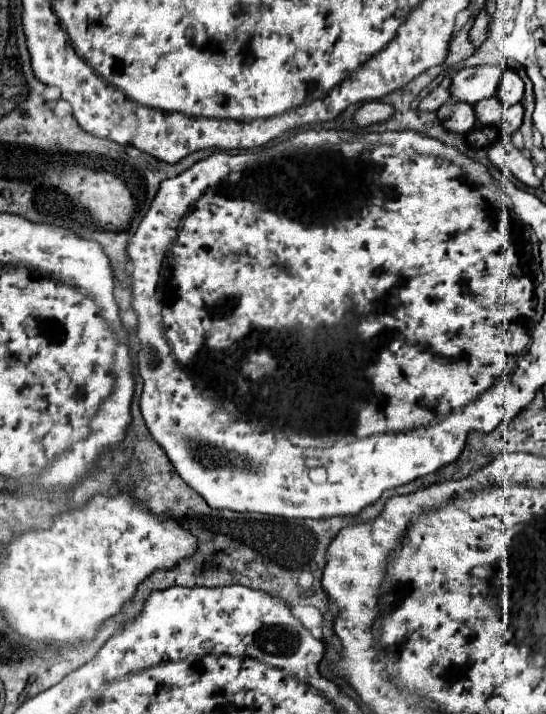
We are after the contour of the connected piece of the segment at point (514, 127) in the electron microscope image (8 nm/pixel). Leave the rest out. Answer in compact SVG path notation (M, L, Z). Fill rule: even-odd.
M520 103L508 107L506 117L504 117L504 125L502 125L502 135L512 137L512 133L518 131L518 127L522 125L522 117L524 117L524 109Z

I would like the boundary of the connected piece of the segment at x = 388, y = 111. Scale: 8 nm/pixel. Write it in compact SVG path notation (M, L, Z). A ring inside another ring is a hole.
M370 101L370 103L364 103L360 109L356 109L352 121L358 127L368 127L368 125L374 125L374 123L390 119L392 113L394 113L392 105L382 103L382 101Z

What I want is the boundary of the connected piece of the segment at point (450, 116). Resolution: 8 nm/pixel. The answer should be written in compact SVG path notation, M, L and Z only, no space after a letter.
M446 103L438 109L438 119L444 125L446 131L452 133L460 133L466 135L474 125L476 125L476 117L474 117L474 109L468 103Z

